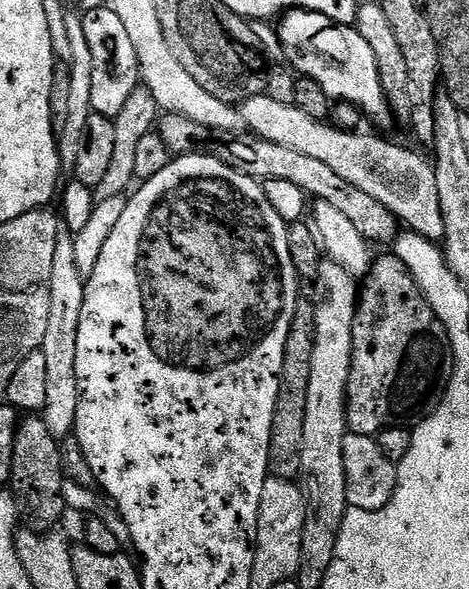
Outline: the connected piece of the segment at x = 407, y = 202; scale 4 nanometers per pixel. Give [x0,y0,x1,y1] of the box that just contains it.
[240,94,445,242]

